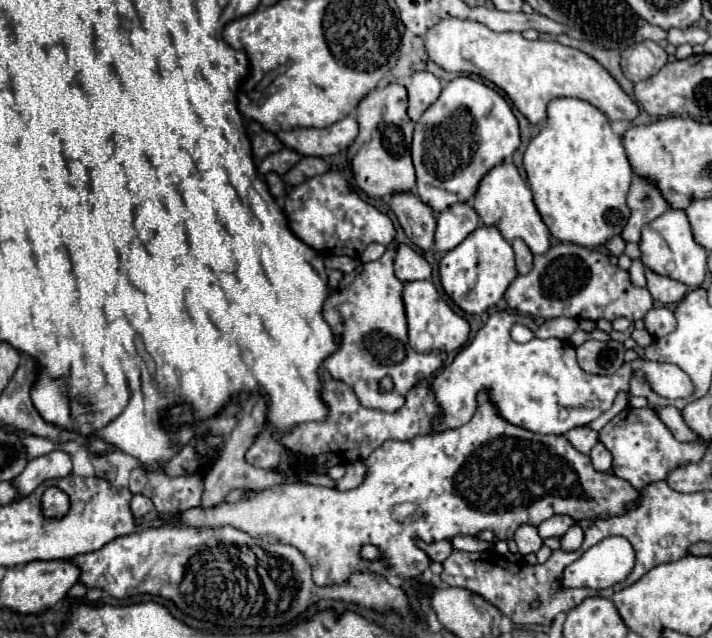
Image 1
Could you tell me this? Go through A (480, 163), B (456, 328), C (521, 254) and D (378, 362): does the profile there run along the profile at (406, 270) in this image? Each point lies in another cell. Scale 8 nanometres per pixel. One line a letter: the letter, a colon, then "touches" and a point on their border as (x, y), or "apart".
A: apart
B: touches (417, 279)
C: apart
D: touches (393, 267)

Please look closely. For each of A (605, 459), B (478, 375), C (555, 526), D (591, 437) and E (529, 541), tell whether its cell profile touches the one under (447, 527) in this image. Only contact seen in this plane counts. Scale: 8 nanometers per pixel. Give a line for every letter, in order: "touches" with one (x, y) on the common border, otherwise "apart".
A: touches (594, 467)
B: touches (500, 414)
C: touches (557, 514)
D: touches (575, 447)
E: touches (521, 525)

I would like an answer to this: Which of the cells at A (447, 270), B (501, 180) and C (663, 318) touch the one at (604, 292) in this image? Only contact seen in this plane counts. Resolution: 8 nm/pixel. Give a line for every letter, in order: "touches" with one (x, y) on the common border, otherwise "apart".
A: touches (509, 286)
B: touches (545, 253)
C: touches (648, 311)

